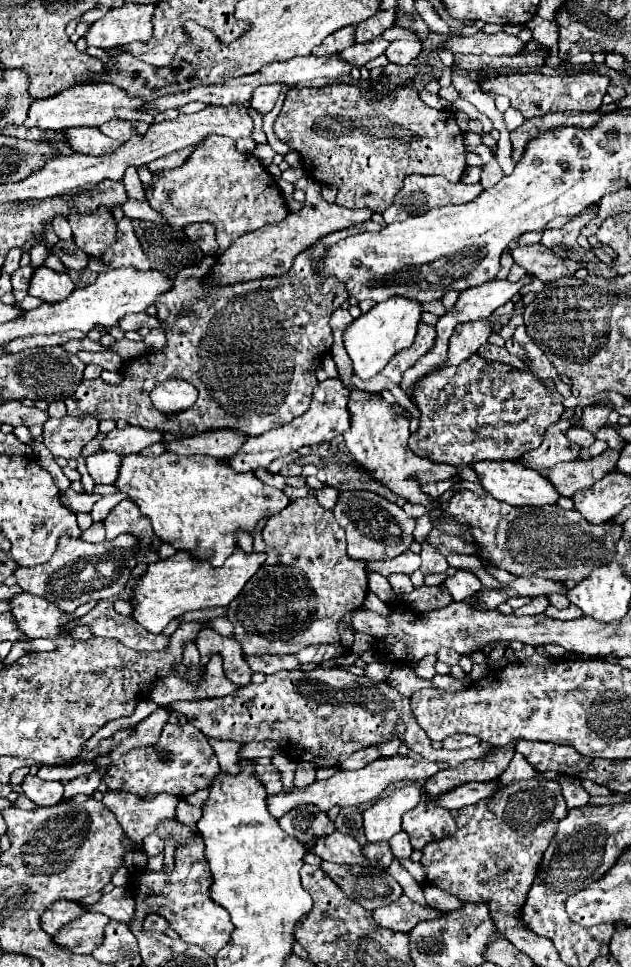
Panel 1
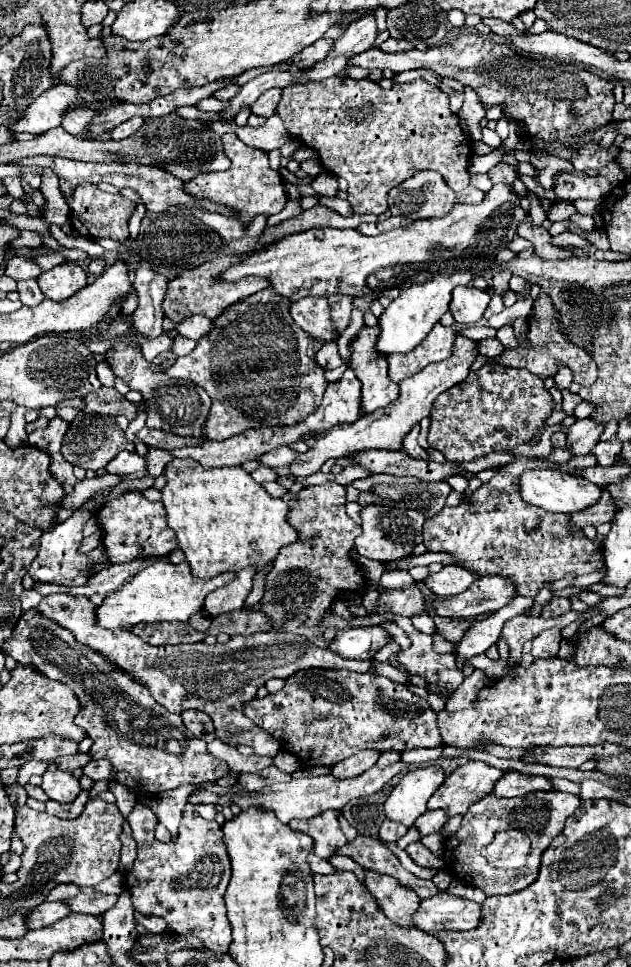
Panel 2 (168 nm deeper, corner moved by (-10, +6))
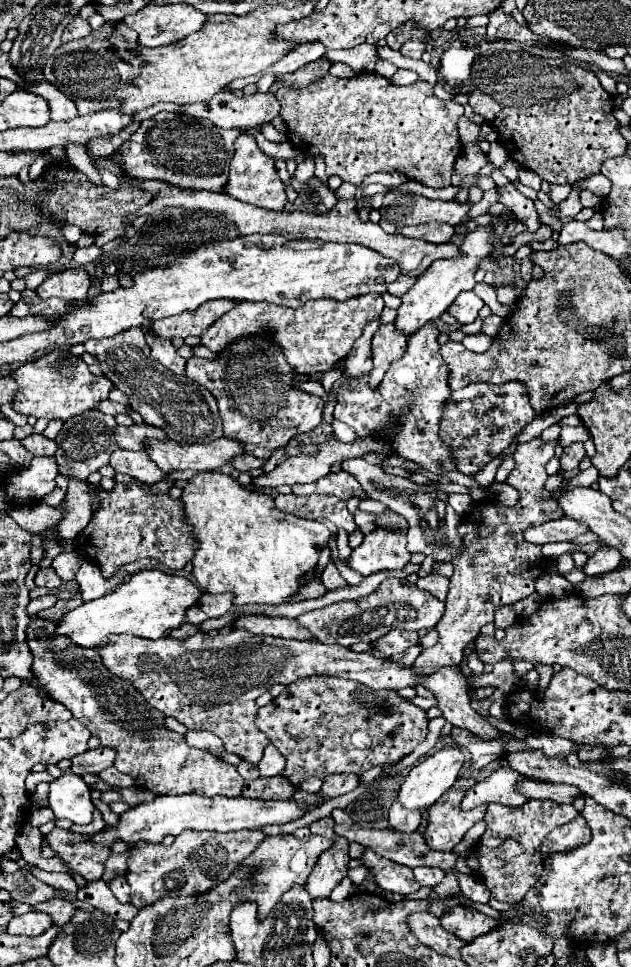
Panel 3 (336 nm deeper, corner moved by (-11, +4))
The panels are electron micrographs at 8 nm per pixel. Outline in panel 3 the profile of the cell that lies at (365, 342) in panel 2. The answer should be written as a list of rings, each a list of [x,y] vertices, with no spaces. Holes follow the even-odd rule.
[[[382,325],[374,337],[372,337],[372,363],[374,363],[374,369],[370,371],[370,381],[368,385],[372,389],[376,389],[380,383],[382,383],[382,377],[388,369],[388,365],[394,361],[394,359],[400,359],[404,349],[406,349],[406,335],[402,337],[402,333],[398,333],[394,329],[394,325]]]

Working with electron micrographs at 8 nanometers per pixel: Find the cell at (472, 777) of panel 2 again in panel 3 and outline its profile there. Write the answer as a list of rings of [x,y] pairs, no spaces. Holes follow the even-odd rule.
[[[450,787],[430,809],[428,809],[428,829],[424,839],[428,847],[436,851],[452,851],[456,843],[464,837],[464,833],[482,821],[486,813],[486,805],[480,805],[470,811],[462,811],[462,797],[466,789]]]

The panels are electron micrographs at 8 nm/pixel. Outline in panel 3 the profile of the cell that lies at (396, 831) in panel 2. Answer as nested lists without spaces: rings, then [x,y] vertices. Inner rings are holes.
[[[394,803],[388,811],[388,827],[398,833],[414,833],[420,825],[420,813],[404,809],[400,803]]]

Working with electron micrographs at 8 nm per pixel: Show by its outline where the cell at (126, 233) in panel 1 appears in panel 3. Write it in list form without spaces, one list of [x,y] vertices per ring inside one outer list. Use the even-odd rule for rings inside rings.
[[[150,323],[142,325],[142,331],[146,333],[146,343],[148,343],[150,349],[152,349],[152,357],[154,357],[158,363],[162,363],[166,369],[170,369],[172,373],[176,373],[176,375],[184,373],[186,359],[182,359],[182,357],[176,353],[174,345],[172,345],[170,341],[166,341],[164,337],[154,337],[154,333],[150,335],[150,327],[148,327],[148,325],[150,325]]]

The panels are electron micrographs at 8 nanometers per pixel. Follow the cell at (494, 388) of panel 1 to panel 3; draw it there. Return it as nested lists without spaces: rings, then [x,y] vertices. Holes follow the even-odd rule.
[[[508,381],[502,385],[472,383],[470,399],[448,399],[442,411],[438,435],[442,437],[442,443],[454,453],[456,469],[464,475],[476,475],[480,469],[484,469],[494,457],[508,449],[522,429],[534,419],[534,409],[526,397],[526,385],[520,381]]]

